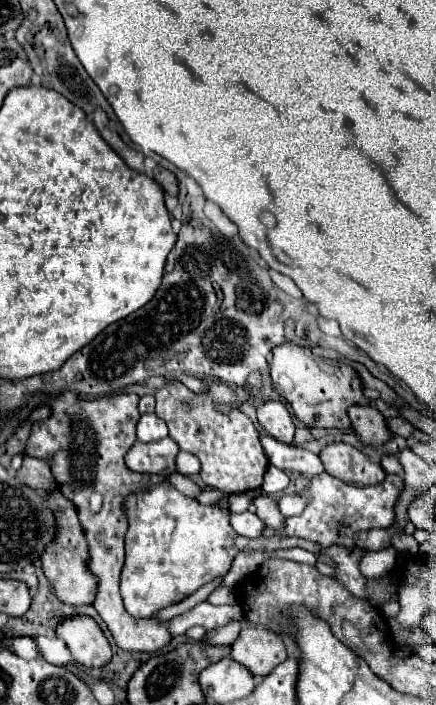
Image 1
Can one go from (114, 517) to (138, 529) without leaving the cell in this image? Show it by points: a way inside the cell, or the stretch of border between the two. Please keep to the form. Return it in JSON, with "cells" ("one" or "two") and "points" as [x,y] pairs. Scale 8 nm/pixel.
{"cells":"two","points":[[125,608],[120,594],[120,578],[125,562],[125,535],[128,531],[128,517],[124,510],[124,504],[129,495],[139,494],[167,480]]}

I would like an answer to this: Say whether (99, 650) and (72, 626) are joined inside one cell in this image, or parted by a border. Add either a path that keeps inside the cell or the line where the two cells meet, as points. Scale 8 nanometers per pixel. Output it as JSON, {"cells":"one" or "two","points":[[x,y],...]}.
{"cells":"one","points":[[84,638]]}

